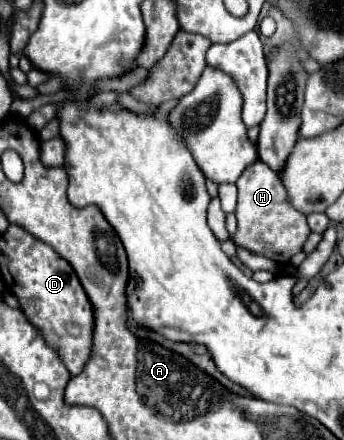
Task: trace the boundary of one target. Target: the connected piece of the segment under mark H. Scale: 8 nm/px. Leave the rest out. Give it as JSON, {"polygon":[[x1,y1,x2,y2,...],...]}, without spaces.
{"polygon":[[255,161,253,165,249,165,235,185,239,189,239,201,235,211,239,229,233,235,233,241,277,263,287,263,295,253,303,249,303,243,311,233,305,215,301,215,297,209,293,209,287,203,287,197,285,197,287,193,283,183,275,175,275,171,261,161]]}

